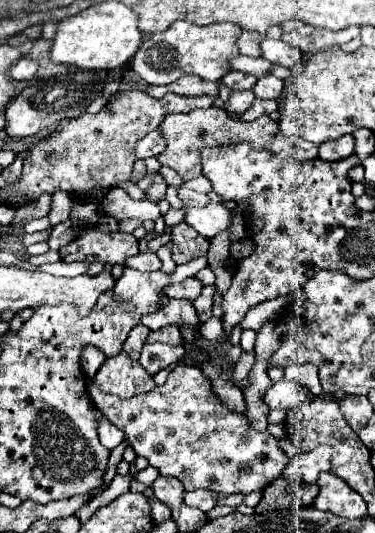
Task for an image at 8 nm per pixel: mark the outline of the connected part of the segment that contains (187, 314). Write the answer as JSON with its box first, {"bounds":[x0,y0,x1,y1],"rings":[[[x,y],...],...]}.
{"bounds":[141,298,199,330],"rings":[[[173,298],[161,310],[143,316],[141,322],[149,326],[149,330],[159,330],[169,324],[191,324],[193,328],[199,328],[199,318],[193,304],[189,300],[173,300]]]}

